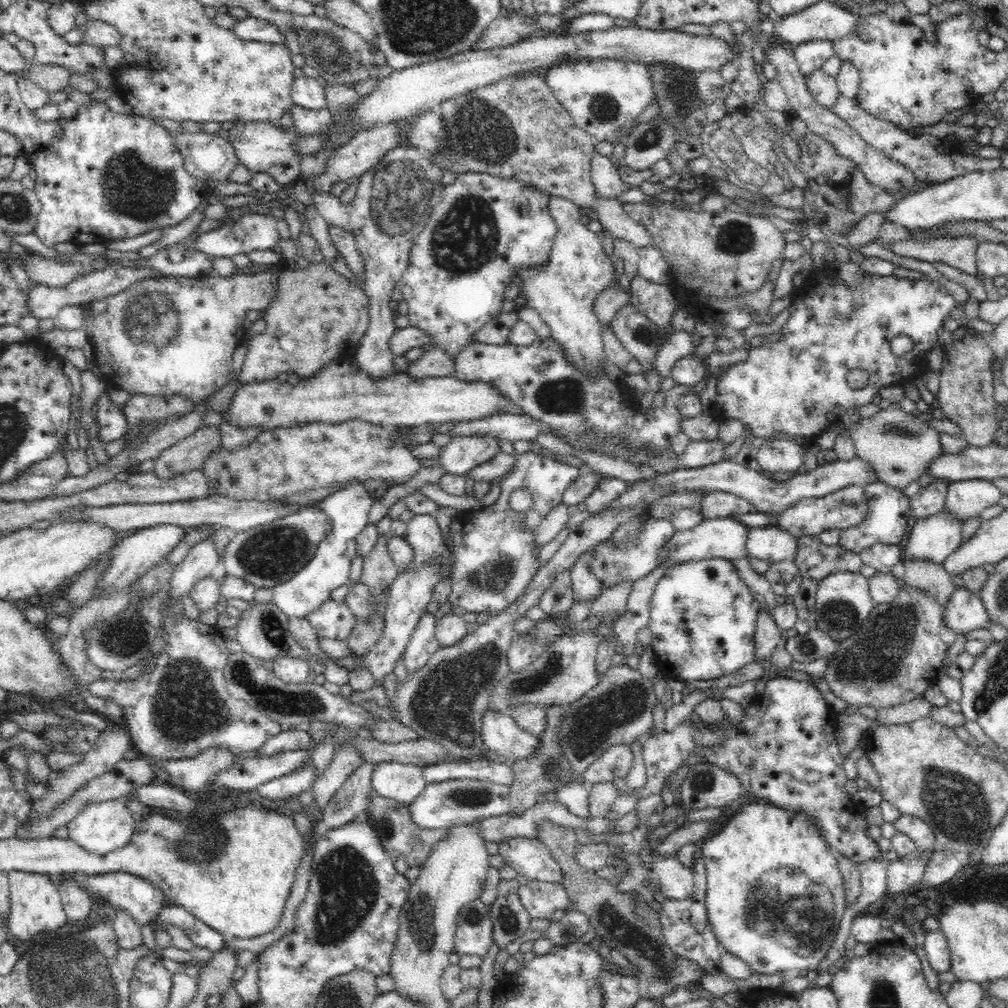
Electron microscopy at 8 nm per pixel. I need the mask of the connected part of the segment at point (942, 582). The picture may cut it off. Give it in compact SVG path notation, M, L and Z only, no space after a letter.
M908 557L902 560L905 566L905 577L903 580L910 587L924 590L936 597L945 608L955 587L944 567L926 557Z

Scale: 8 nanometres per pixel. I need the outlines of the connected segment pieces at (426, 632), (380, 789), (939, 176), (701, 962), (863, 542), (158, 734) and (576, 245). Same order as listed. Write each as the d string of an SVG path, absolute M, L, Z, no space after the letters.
M424 612L410 633L408 644L403 654L407 672L414 672L423 667L441 644L435 637L436 616L432 612Z
M379 762L371 772L371 788L378 796L408 805L427 785L422 769L401 762Z
M840 92L831 109L838 113L838 116L842 117L853 130L856 130L866 142L870 143L870 146L884 151L890 158L906 165L921 181L941 183L970 174L970 172L996 172L1001 167L998 157L979 158L972 153L964 153L964 151L952 152L952 146L948 140L936 138L932 134L910 136L894 124L866 112L860 107L856 98L848 98Z
M702 842L698 843L698 854L696 855L696 862L692 866L694 872L695 888L692 894L684 900L671 902L666 899L666 904L662 906L662 933L667 946L670 946L679 958L687 959L698 966L698 970L702 974L725 974L720 967L721 947L718 945L718 940L714 937L714 933L710 928L709 922L706 918L706 888L707 888L707 875L704 865L704 858L700 854Z
M881 481L866 486L864 493L868 495L868 503L870 503L868 516L860 526L840 531L840 545L858 554L878 543L900 545L908 530L908 520L912 518L908 497L900 489L892 488Z
M184 612L183 618L176 624L164 625L164 629L168 631L165 647L146 674L127 682L101 678L89 684L90 692L94 696L112 699L120 705L132 745L139 754L151 756L159 761L182 760L196 758L208 748L225 748L235 755L239 752L255 751L264 741L283 730L280 723L257 711L246 701L232 697L228 692L223 672L230 652L217 626L205 625L200 620L190 621Z
M550 196L548 209L558 225L558 234L552 244L549 265L543 271L537 266L518 270L512 281L523 280L520 294L526 294L530 306L536 308L540 318L550 328L550 338L562 346L566 361L574 371L580 371L588 379L598 379L605 374L605 339L594 302L602 290L610 288L614 280L614 264L602 246L599 233L592 232L579 223L580 207L566 197Z

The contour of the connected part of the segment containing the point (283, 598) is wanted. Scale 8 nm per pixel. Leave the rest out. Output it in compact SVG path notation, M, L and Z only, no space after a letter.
M363 484L336 489L318 502L317 507L326 515L331 527L318 543L314 556L290 580L272 588L272 602L284 615L288 618L305 618L330 599L333 590L350 581L352 561L346 544L348 540L355 538L368 523L368 514L374 502L375 500L367 493Z

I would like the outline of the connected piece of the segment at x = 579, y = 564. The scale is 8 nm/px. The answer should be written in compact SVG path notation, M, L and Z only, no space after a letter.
M592 551L580 554L571 566L571 579L574 600L591 601L597 594L601 594L600 579L592 571Z

